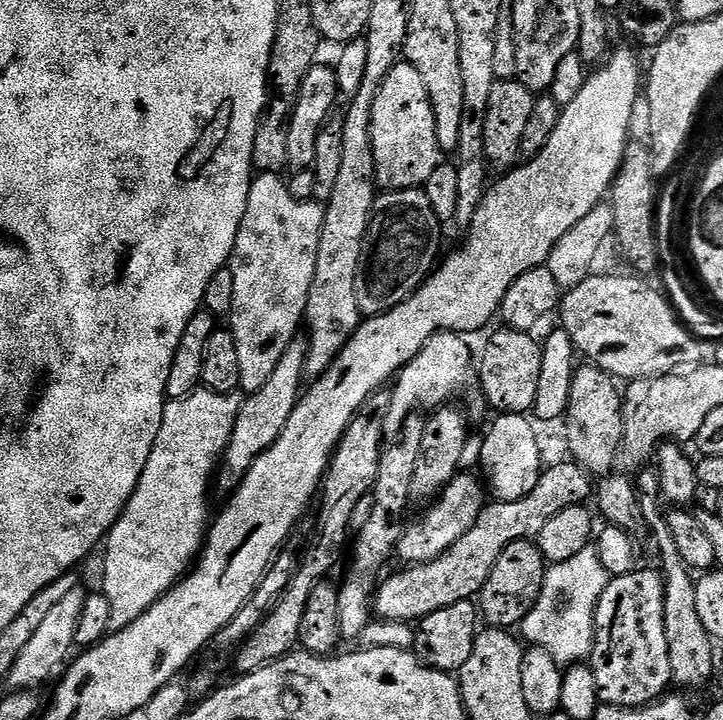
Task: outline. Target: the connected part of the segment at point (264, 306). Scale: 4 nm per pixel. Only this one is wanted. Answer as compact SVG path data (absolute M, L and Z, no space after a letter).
M260 174L253 179L246 202L246 214L240 219L236 245L232 248L232 324L230 330L238 342L238 362L242 362L240 383L248 390L261 388L274 374L274 366L286 354L290 342L297 339L296 332L306 320L308 295L314 282L318 262L318 242L324 225L323 203L316 200L294 198L291 187L280 181L276 174Z

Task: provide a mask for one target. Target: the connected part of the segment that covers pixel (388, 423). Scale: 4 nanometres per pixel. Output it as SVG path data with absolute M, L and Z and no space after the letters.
M439 332L438 334L434 334L430 339L426 342L426 346L422 346L422 350L420 353L412 359L410 363L408 363L407 366L404 367L404 369L401 370L401 372L398 373L398 375L395 377L394 385L396 384L396 389L391 389L391 396L392 401L390 402L389 406L389 412L386 414L385 418L385 426L384 426L384 435L388 438L395 438L400 435L400 431L402 430L402 426L406 422L406 418L408 416L413 415L417 410L424 410L420 408L428 408L427 410L435 410L441 406L447 405L449 402L455 401L452 400L455 398L455 396L464 396L467 394L468 391L471 390L472 387L477 387L478 384L478 368L476 365L476 368L474 365L472 365L472 348L470 345L467 344L465 337L461 335L461 333L458 332Z

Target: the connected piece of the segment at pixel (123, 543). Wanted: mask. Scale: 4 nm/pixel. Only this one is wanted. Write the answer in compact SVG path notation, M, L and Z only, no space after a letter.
M197 390L191 392L186 398L181 400L168 400L164 405L162 414L162 430L158 430L158 438L154 438L154 450L150 450L150 462L146 462L146 470L142 470L142 478L130 498L130 502L124 508L123 514L116 520L116 525L109 530L106 537L108 549L104 552L104 588L102 594L110 602L112 611L112 628L119 630L130 626L140 615L154 602L166 595L173 586L189 571L190 565L197 559L202 545L206 539L206 533L210 527L210 515L208 516L208 487L213 487L214 477L218 472L218 465L224 459L224 452L228 449L228 443L232 438L232 431L236 426L236 419L240 413L241 397L236 394L226 392L209 392L207 390Z

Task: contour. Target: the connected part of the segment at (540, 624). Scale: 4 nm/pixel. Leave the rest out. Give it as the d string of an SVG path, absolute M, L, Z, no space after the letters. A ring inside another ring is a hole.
M596 546L582 550L582 554L570 558L570 562L551 565L544 574L540 602L532 607L532 617L522 628L528 635L527 643L551 653L560 666L587 661L596 645L596 607L609 579ZM591 580L596 584L588 584Z

